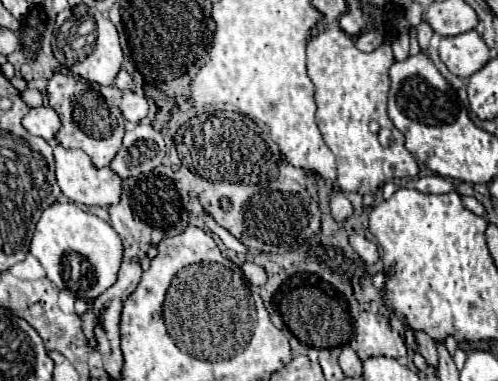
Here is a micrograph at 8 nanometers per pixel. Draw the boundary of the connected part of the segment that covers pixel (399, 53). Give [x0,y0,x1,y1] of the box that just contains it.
[393,36,409,60]

